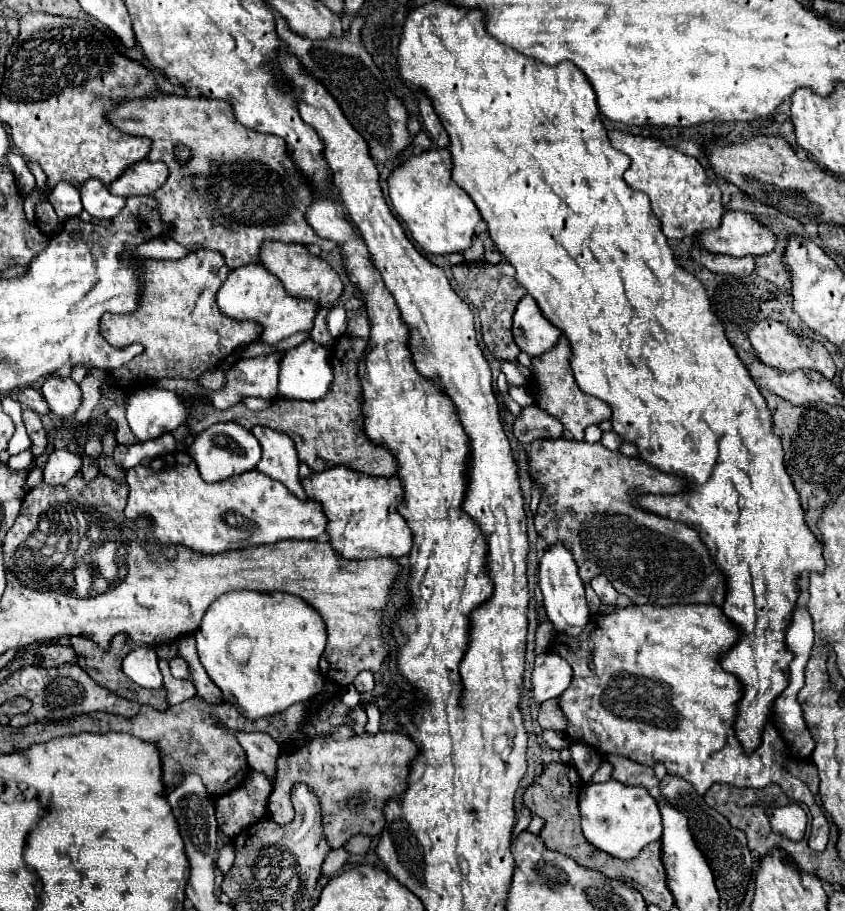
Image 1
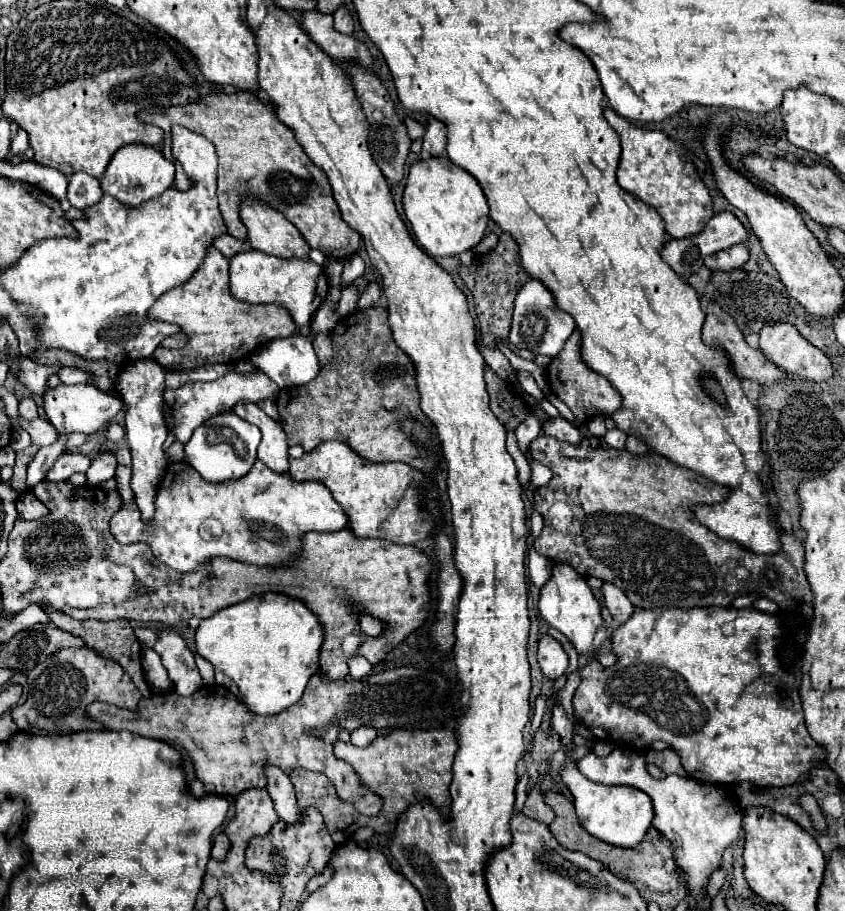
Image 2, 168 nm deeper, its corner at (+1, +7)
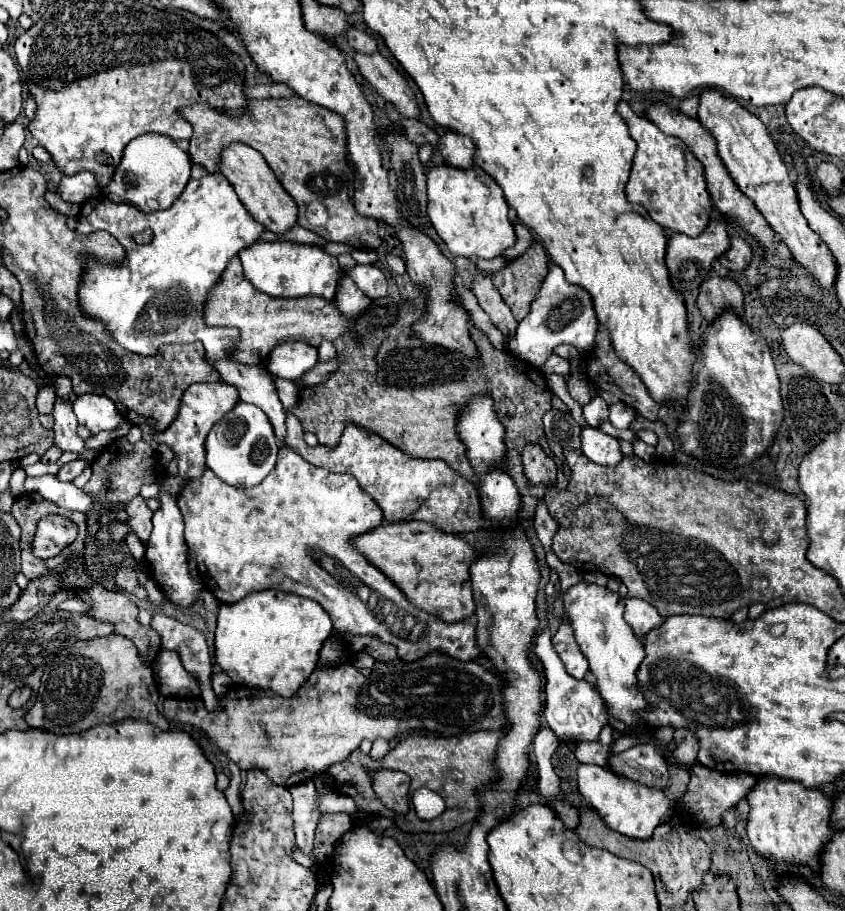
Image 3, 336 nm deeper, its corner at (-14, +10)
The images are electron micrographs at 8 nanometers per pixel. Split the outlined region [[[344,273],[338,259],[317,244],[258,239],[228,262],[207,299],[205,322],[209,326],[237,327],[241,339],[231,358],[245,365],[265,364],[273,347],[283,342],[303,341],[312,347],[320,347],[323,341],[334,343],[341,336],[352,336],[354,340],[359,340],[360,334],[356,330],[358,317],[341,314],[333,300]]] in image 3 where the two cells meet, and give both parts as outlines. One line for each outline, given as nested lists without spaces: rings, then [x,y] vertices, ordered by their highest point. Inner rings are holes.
[[[262,238],[253,245],[242,249],[239,258],[244,275],[257,291],[277,298],[298,298],[306,296],[325,297],[333,300],[339,280],[345,273],[336,257],[328,254],[317,244],[284,240],[264,241]]]
[[[239,256],[230,259],[205,307],[205,322],[209,326],[237,327],[240,331],[241,339],[231,358],[245,365],[265,364],[273,347],[283,342],[303,341],[312,347],[320,347],[323,341],[334,343],[341,336],[359,340],[358,321],[358,317],[341,314],[334,300],[325,297],[277,298],[257,291],[245,277]]]

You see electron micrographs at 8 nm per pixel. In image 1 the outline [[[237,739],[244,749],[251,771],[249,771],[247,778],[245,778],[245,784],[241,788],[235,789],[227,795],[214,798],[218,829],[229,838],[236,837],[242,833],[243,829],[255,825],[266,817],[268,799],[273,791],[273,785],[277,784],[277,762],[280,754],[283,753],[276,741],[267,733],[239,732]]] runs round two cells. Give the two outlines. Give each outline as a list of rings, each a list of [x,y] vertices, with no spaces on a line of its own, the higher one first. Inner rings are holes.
[[[239,732],[238,742],[247,756],[248,766],[262,773],[271,785],[277,784],[277,762],[283,751],[267,733]]]
[[[249,771],[239,789],[214,798],[218,829],[229,838],[242,833],[267,815],[267,805],[273,785],[262,773]]]

